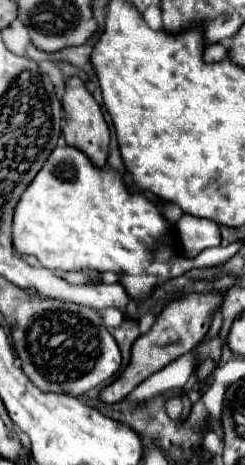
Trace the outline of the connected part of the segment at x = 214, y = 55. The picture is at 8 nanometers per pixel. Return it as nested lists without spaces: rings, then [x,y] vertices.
[[[210,44],[204,48],[206,62],[220,62],[220,60],[226,60],[226,56],[228,56],[228,50],[222,44]]]

